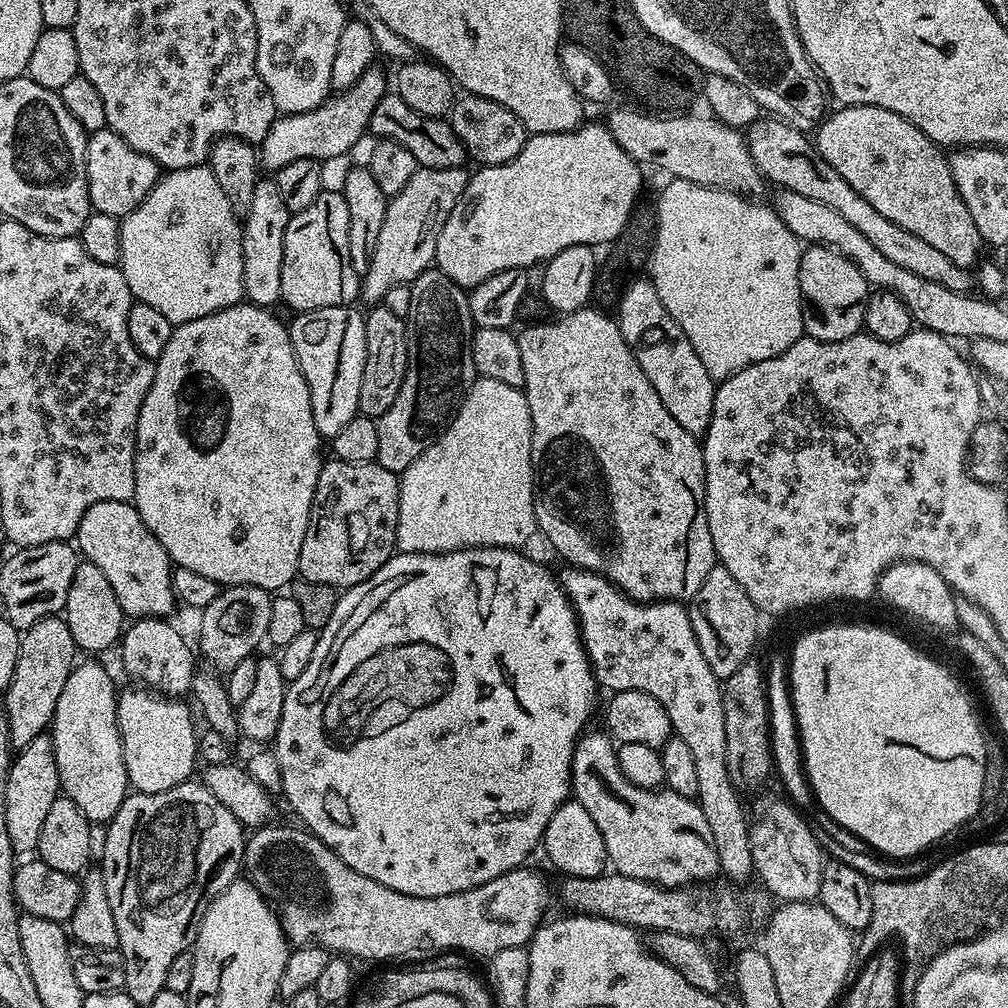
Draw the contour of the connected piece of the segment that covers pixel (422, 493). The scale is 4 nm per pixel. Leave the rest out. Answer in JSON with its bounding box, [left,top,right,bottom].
[396,376,537,552]

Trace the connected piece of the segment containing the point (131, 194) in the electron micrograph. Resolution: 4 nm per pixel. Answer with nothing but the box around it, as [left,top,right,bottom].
[86,127,161,218]

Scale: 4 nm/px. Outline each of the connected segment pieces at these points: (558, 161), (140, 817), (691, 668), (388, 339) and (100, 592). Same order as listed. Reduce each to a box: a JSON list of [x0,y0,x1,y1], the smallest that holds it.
[[435,124,642,290],[102,782,246,1006],[558,566,754,886],[358,306,408,418],[62,562,126,654]]

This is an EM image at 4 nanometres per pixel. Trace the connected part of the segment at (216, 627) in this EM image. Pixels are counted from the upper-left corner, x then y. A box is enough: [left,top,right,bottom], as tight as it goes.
[198,584,273,674]

